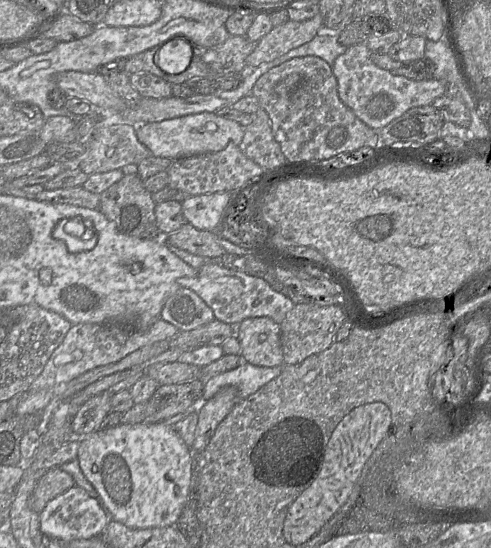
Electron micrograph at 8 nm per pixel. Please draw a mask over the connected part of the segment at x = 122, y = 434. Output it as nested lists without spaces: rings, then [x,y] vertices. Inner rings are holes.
[[[159,422],[99,428],[79,438],[77,460],[83,474],[103,499],[114,521],[131,529],[146,529],[177,524],[184,506],[193,494],[195,456],[174,426]]]

